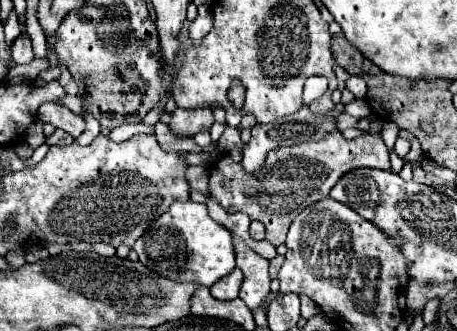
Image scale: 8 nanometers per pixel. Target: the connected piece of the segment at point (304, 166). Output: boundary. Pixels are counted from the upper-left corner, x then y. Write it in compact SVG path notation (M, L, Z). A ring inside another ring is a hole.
M336 131L324 141L270 151L258 173L244 171L242 163L234 161L230 155L218 157L210 171L210 195L224 209L234 207L240 213L246 213L252 221L262 221L266 227L266 239L278 247L284 243L290 223L304 207L326 199L342 175L360 167L390 171L389 149L382 137L378 133L364 133L356 139L344 139L342 133Z

